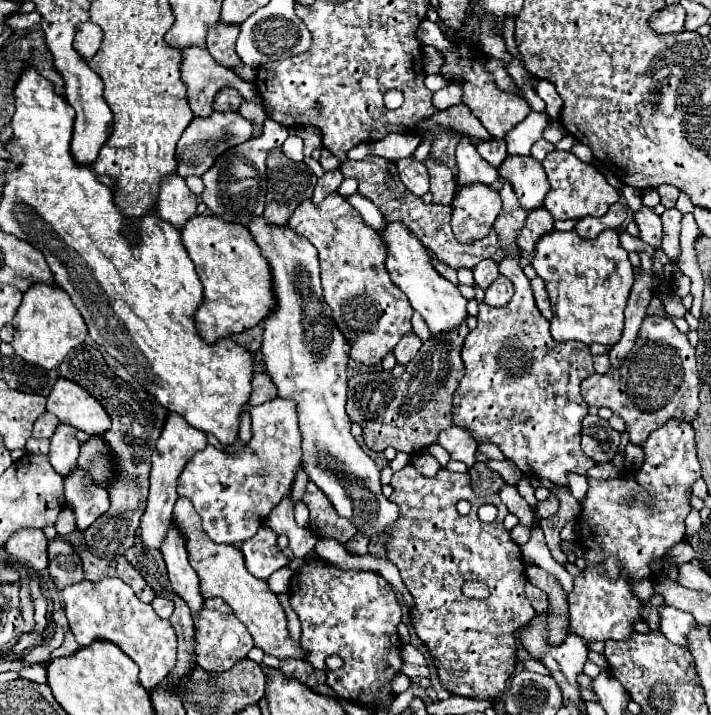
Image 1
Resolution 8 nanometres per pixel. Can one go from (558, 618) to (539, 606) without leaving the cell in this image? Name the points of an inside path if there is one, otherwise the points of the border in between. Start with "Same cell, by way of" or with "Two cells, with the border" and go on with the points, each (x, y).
Two cells, with the border (527, 582), (536, 585), (539, 589), (542, 589), (547, 594), (548, 609), (546, 612)

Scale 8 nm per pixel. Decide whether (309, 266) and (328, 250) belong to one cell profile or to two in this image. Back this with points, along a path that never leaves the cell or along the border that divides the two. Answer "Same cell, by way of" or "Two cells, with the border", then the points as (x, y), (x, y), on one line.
Two cells, with the border (287, 225), (293, 231), (299, 233), (299, 235), (306, 237), (317, 248), (323, 295), (327, 305), (332, 309), (333, 319), (337, 327), (346, 337)

